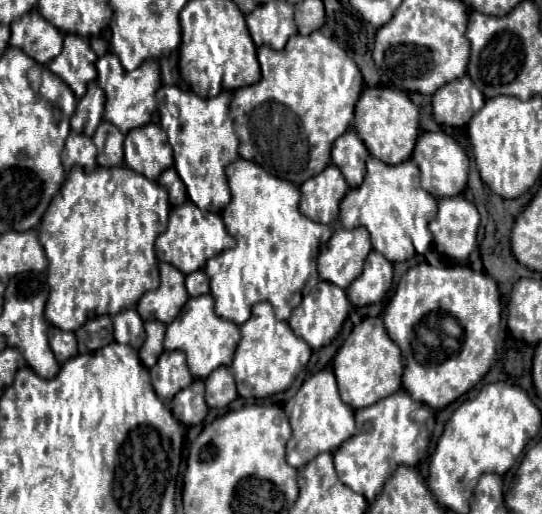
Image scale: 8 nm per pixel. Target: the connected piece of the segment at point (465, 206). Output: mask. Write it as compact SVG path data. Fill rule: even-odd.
M463 195L439 199L439 211L435 219L431 219L429 223L429 231L433 236L431 250L436 250L443 259L448 258L450 266L465 262L469 253L475 249L479 223L481 223L481 217L477 207L471 201L467 201Z

